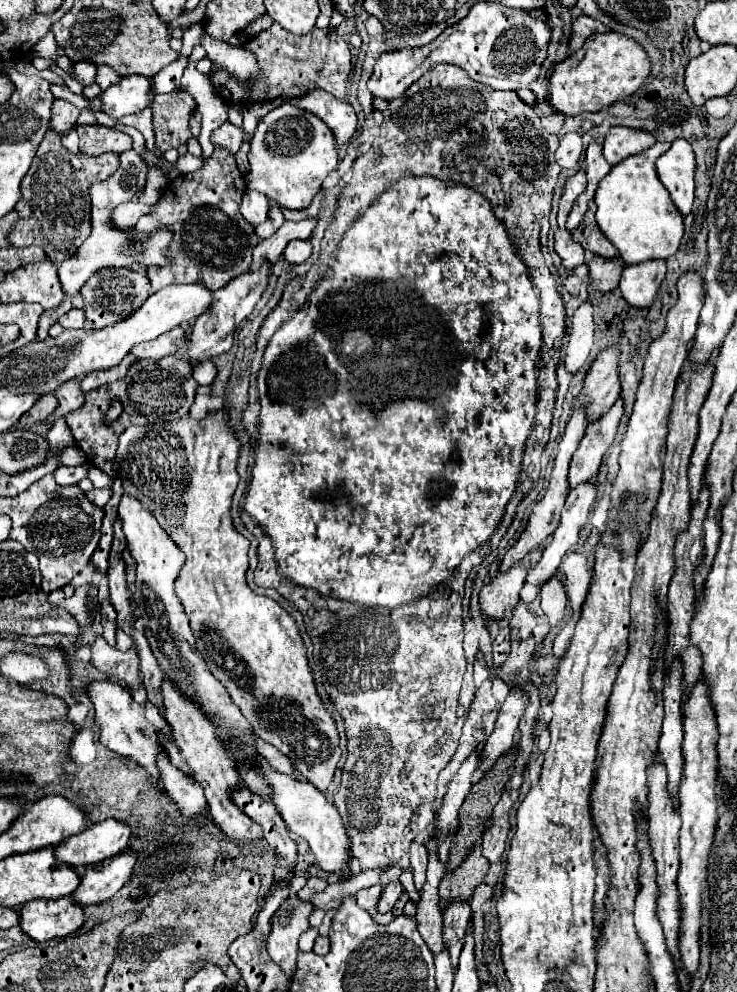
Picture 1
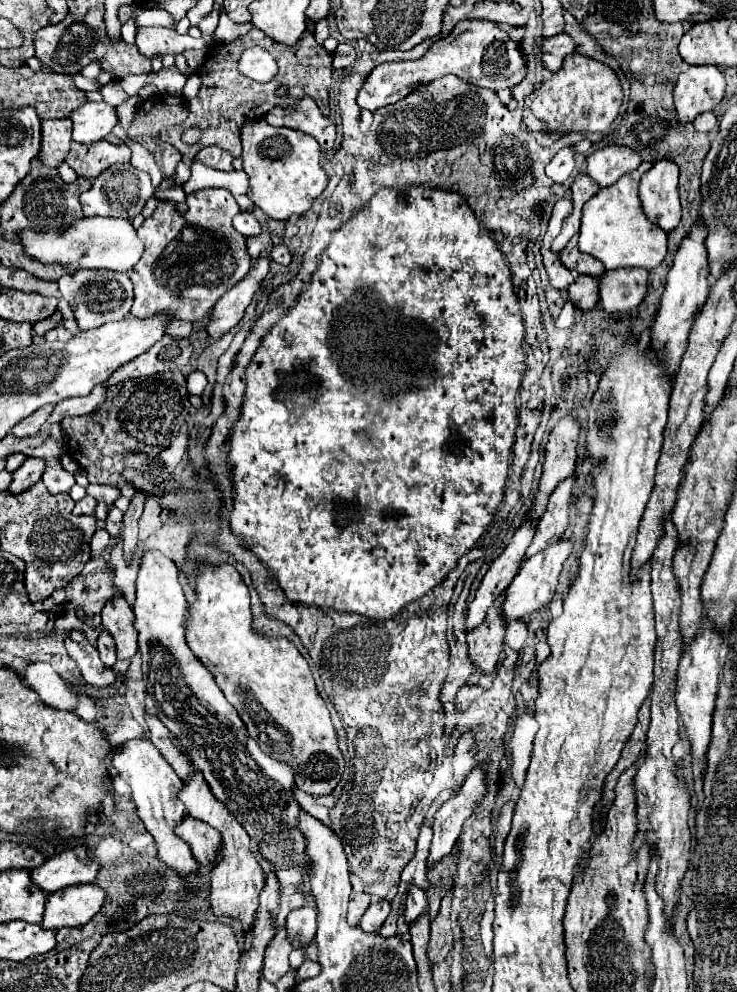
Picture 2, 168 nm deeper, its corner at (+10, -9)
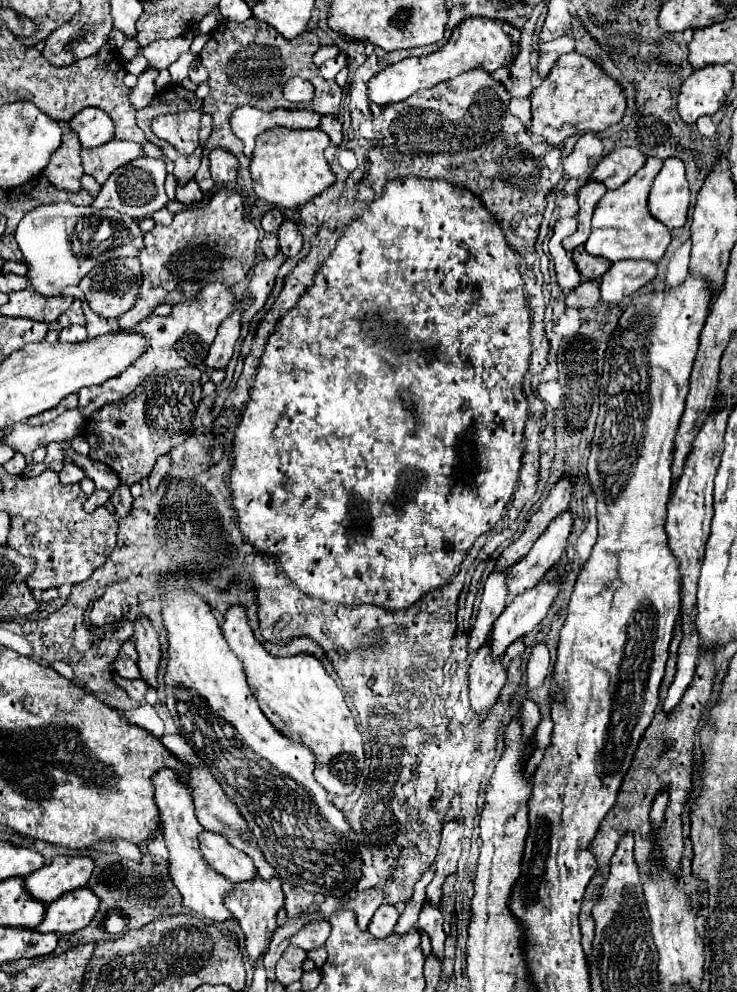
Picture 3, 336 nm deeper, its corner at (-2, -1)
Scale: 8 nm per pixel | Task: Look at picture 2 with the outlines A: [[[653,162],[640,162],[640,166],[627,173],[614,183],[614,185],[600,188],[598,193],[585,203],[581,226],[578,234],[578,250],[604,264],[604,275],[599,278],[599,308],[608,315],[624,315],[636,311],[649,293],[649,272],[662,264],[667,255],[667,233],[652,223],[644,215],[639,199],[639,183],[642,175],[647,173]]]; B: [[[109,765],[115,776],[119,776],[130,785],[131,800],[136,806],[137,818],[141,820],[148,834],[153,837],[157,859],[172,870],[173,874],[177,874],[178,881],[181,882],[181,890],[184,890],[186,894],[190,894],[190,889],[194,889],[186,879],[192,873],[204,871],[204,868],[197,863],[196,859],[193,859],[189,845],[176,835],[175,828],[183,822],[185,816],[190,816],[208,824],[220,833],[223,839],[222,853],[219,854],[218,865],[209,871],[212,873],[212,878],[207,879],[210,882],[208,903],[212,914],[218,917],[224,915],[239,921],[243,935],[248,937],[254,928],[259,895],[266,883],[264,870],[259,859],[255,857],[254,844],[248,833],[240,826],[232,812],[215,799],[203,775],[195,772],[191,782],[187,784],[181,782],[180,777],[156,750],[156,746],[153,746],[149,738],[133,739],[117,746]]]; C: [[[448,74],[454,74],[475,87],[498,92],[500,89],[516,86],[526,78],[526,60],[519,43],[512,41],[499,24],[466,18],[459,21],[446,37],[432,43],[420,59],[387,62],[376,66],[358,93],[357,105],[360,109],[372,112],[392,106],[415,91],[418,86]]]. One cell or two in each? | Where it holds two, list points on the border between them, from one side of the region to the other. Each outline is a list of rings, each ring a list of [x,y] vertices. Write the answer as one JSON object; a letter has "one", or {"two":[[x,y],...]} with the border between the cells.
{"A":{"two":[[605,270],[622,266],[641,266],[649,271]]},"B":{"two":[[184,784],[178,793],[178,797],[186,808],[188,815]]},"C":"one"}

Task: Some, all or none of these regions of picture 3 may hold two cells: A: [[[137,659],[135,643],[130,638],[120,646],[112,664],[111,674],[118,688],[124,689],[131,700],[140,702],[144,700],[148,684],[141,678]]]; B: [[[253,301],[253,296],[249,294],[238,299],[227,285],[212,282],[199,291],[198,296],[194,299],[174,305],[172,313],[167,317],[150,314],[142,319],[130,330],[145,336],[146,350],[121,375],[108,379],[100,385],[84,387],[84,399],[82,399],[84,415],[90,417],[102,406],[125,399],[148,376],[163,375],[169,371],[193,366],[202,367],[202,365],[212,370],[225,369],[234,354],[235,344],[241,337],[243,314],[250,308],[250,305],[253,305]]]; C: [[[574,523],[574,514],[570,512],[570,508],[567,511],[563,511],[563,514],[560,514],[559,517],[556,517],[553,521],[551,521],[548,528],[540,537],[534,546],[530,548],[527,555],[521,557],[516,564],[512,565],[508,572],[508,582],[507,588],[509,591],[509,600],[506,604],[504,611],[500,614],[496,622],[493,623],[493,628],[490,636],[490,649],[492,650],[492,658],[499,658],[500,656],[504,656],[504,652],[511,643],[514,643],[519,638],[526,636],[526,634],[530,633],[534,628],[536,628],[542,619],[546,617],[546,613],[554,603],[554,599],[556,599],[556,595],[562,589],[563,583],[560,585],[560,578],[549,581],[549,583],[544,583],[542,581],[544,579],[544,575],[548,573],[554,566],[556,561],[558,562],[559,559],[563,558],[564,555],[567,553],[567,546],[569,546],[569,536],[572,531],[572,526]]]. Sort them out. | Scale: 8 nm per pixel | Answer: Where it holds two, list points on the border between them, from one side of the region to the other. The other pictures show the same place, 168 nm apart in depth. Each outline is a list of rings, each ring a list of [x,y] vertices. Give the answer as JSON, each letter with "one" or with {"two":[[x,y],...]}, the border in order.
{"A":{"two":[[112,666],[118,674],[124,677],[140,678]]},"B":{"two":[[238,299],[235,302],[235,307],[217,327],[215,336],[202,361],[203,364]]},"C":{"two":[[541,580],[523,593],[516,594],[510,599]]}}

